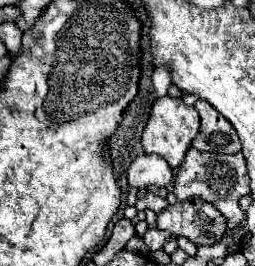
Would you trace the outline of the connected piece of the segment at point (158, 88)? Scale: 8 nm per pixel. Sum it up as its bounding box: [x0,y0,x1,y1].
[153,65,171,97]

